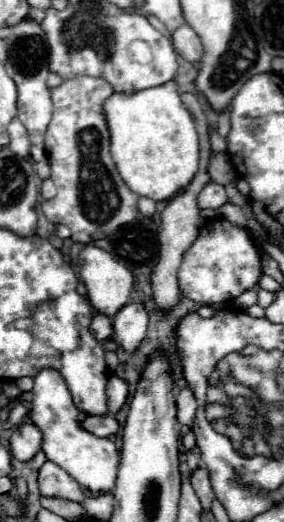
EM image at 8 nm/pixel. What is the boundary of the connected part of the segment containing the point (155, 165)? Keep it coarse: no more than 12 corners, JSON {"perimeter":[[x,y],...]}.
{"perimeter":[[175,81],[113,93],[111,157],[131,191],[177,195],[199,163]]}

